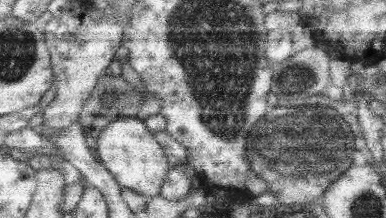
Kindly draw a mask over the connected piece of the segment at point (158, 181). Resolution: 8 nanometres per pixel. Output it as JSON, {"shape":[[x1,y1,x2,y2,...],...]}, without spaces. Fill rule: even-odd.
{"shape":[[121,118,111,122,99,136,97,154,99,162,117,178,123,188,137,190,147,198,155,198,161,194,169,172,173,170,169,166,169,156,165,154,165,148,157,140,155,132,151,132,149,124,139,118]]}

